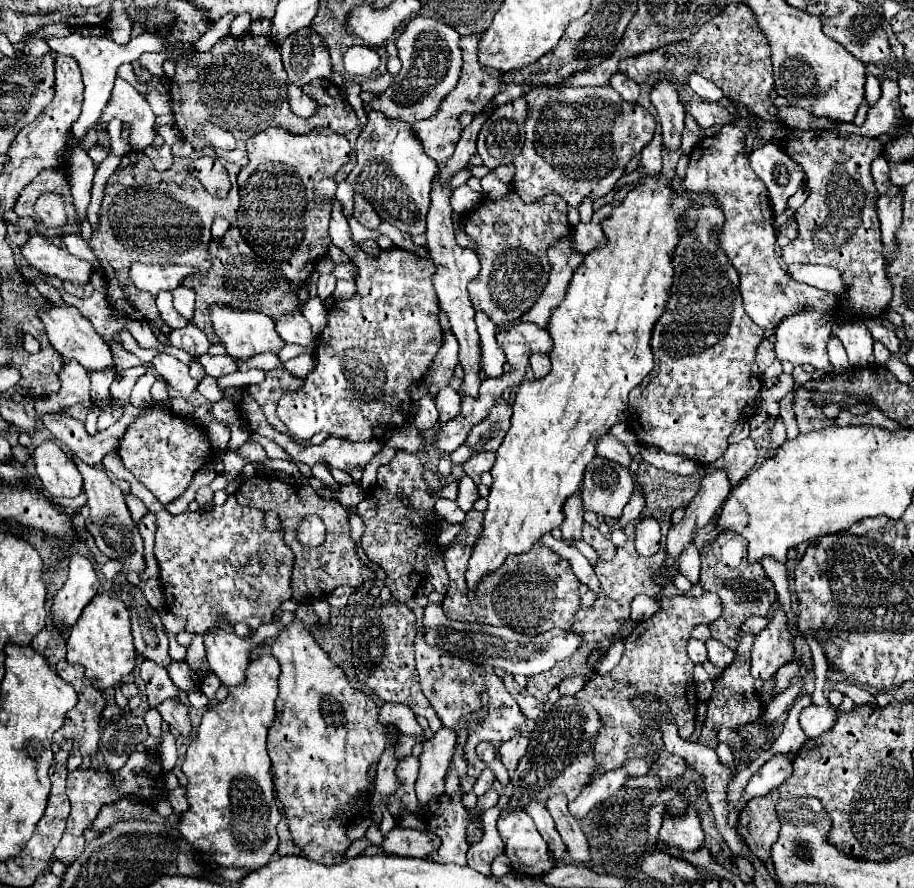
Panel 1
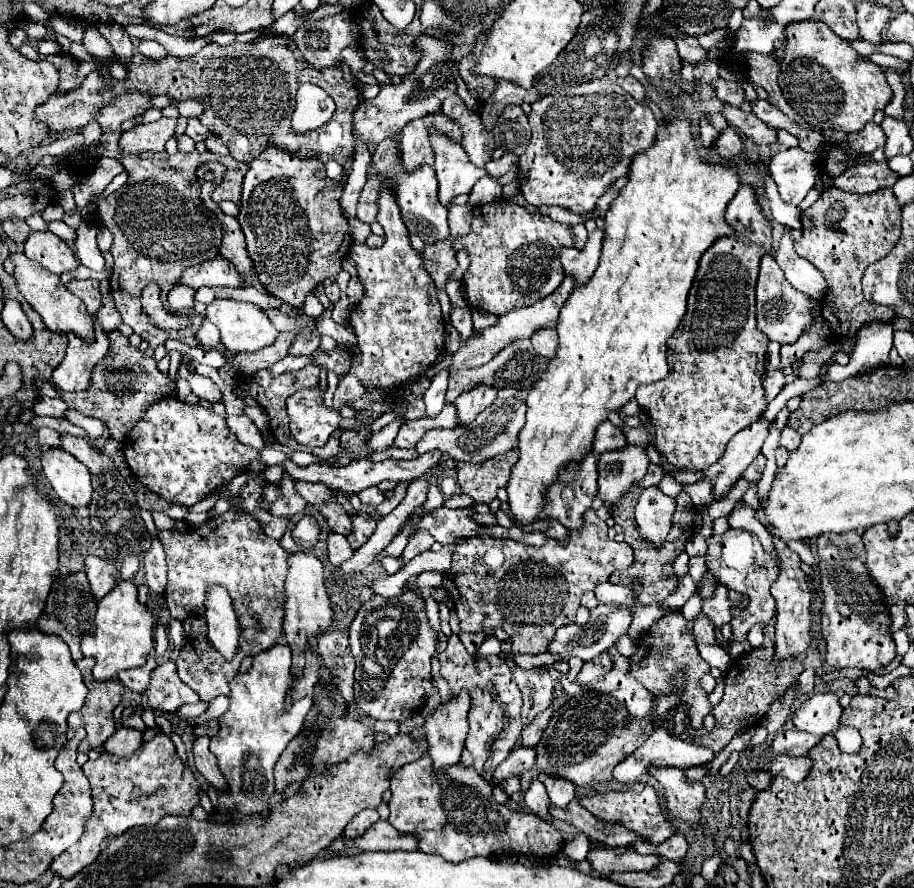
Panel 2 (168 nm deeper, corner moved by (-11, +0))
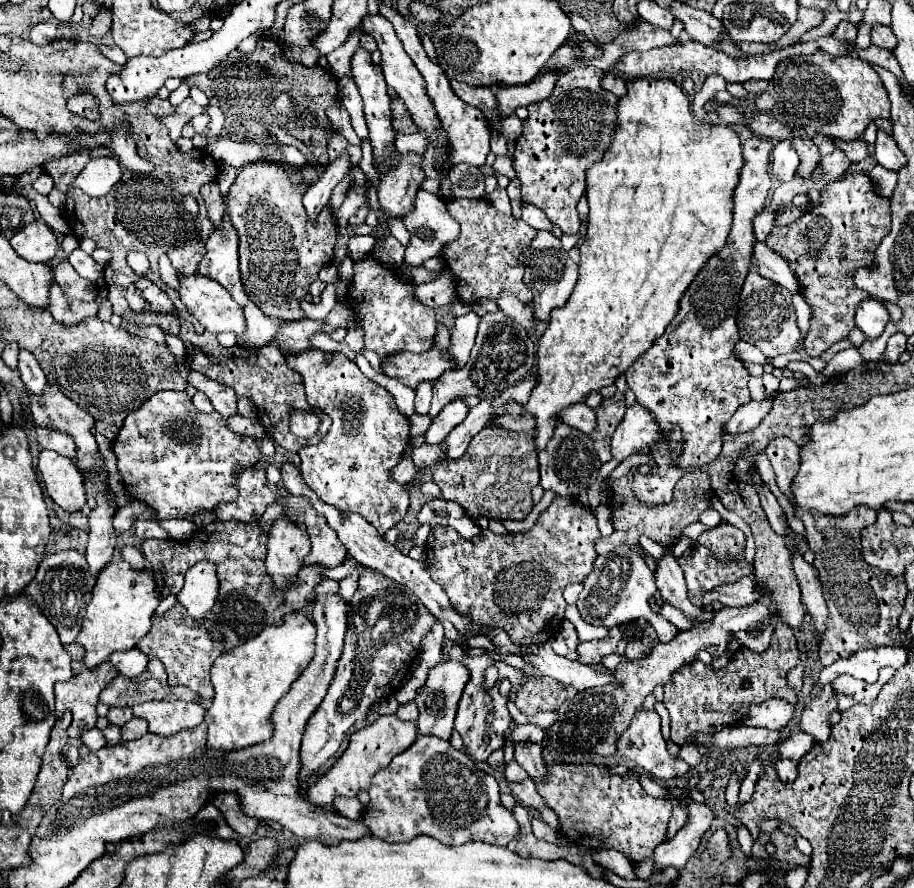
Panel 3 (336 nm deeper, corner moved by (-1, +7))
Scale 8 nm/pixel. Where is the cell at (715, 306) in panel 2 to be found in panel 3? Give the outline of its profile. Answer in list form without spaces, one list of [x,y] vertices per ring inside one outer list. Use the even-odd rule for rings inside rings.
[[[749,138],[743,144],[743,158],[745,164],[741,168],[739,184],[733,194],[733,228],[729,232],[727,244],[723,246],[721,252],[713,254],[705,266],[699,270],[695,280],[689,284],[685,290],[681,302],[679,302],[679,312],[673,318],[673,324],[665,330],[665,336],[625,372],[629,388],[635,392],[637,402],[657,420],[659,424],[659,436],[669,442],[667,438],[671,436],[671,430],[675,426],[681,428],[683,442],[681,442],[681,452],[671,456],[671,462],[681,468],[691,468],[691,466],[707,466],[713,462],[723,444],[723,426],[725,422],[737,412],[739,406],[751,402],[749,394],[749,372],[743,366],[743,362],[735,356],[735,344],[739,342],[739,328],[737,328],[737,312],[739,312],[739,292],[743,288],[743,282],[747,278],[751,258],[753,258],[753,246],[755,246],[755,234],[753,234],[753,220],[759,216],[765,208],[765,198],[771,188],[771,180],[767,174],[767,164],[769,164],[769,154],[771,154],[773,144],[763,140],[763,138]]]

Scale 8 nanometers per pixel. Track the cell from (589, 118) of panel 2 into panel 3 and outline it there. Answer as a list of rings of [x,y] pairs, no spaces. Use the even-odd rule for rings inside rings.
[[[583,64],[557,76],[551,96],[527,106],[529,116],[515,144],[513,168],[521,182],[523,202],[541,208],[565,234],[579,232],[577,202],[585,194],[585,172],[609,150],[617,126],[619,98],[601,86],[603,74]]]

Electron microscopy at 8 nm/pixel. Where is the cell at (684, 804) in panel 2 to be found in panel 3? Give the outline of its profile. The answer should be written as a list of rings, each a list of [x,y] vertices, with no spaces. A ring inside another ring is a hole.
[[[645,710],[637,712],[637,716],[633,716],[629,728],[623,732],[623,736],[617,744],[617,750],[621,756],[635,762],[639,768],[643,768],[643,772],[647,772],[655,780],[671,780],[690,770],[690,766],[684,760],[673,757],[667,752],[665,740],[661,736],[661,718],[657,712],[645,712]]]

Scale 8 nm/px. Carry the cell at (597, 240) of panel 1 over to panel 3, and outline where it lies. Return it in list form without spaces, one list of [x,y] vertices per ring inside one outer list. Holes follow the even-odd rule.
[[[539,232],[533,240],[531,248],[525,250],[527,266],[525,266],[525,284],[533,292],[533,306],[537,320],[549,320],[553,308],[565,304],[577,284],[577,264],[569,258],[569,254],[561,254],[561,240],[555,238],[551,232]]]

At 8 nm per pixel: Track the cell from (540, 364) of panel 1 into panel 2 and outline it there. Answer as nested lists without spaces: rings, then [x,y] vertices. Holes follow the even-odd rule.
[[[555,329],[535,331],[535,335],[531,335],[531,343],[533,343],[537,355],[553,359],[555,349],[557,349],[557,331]]]

